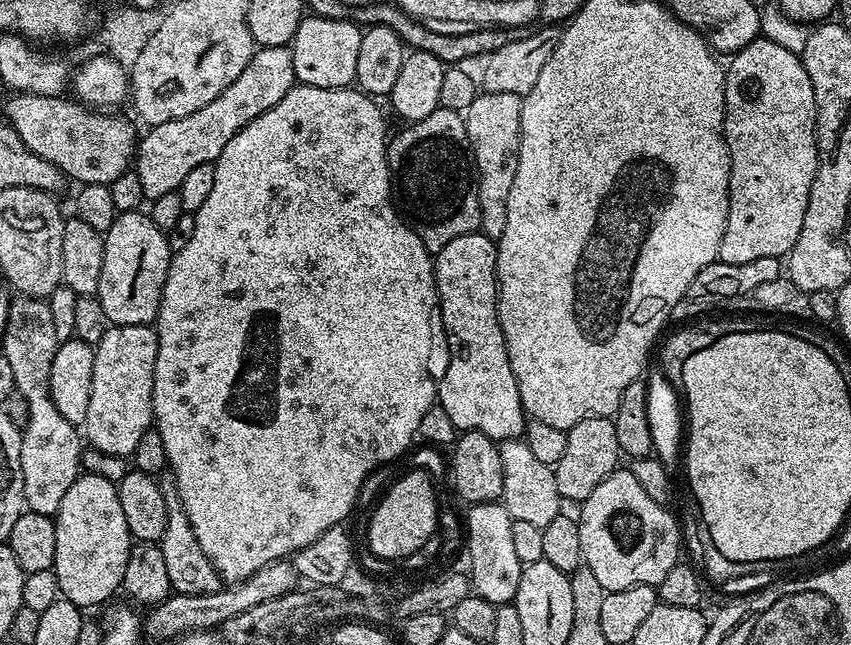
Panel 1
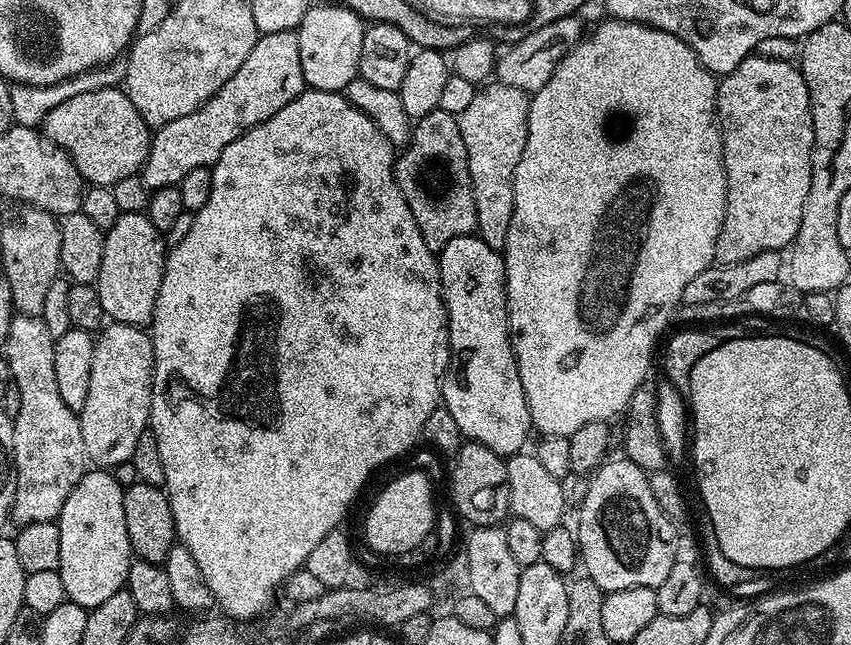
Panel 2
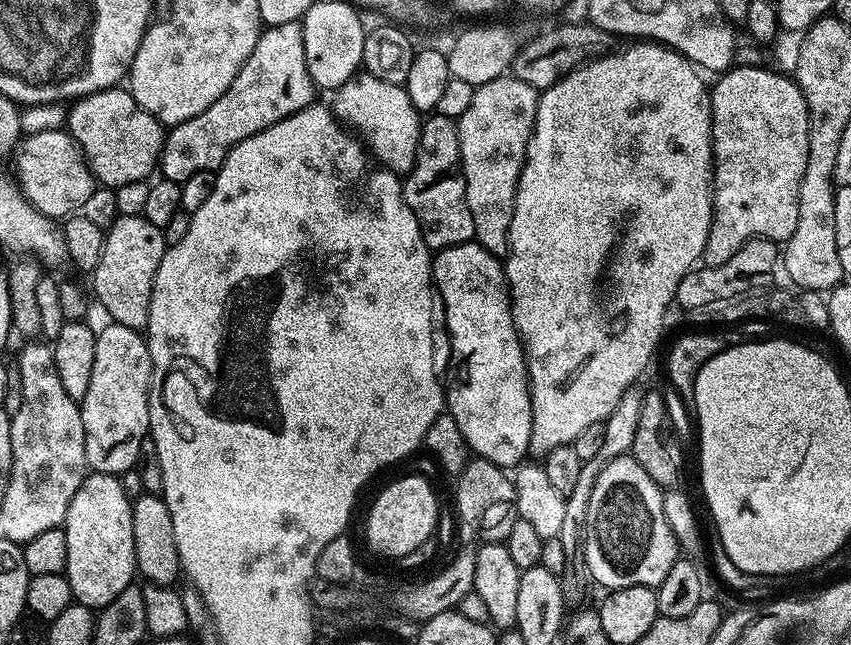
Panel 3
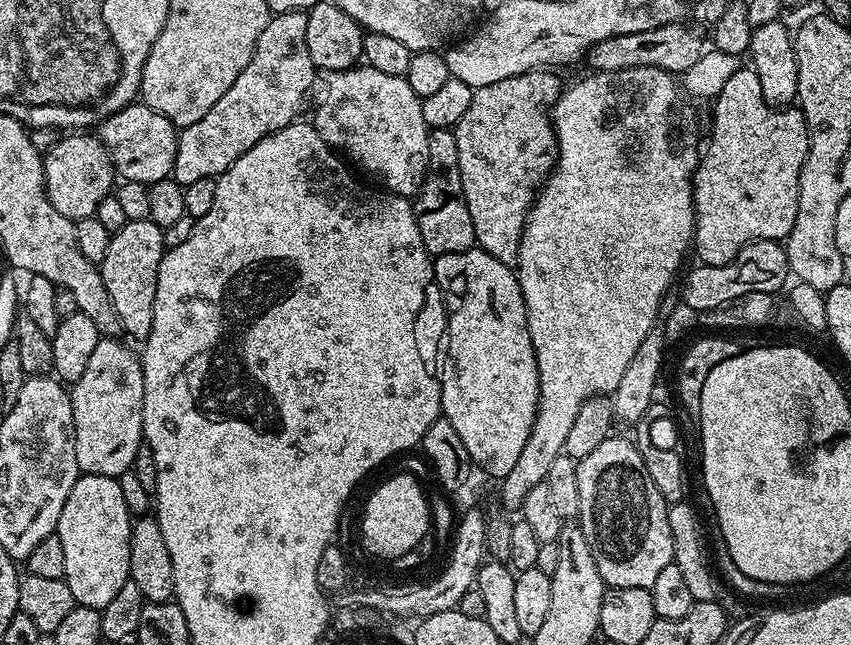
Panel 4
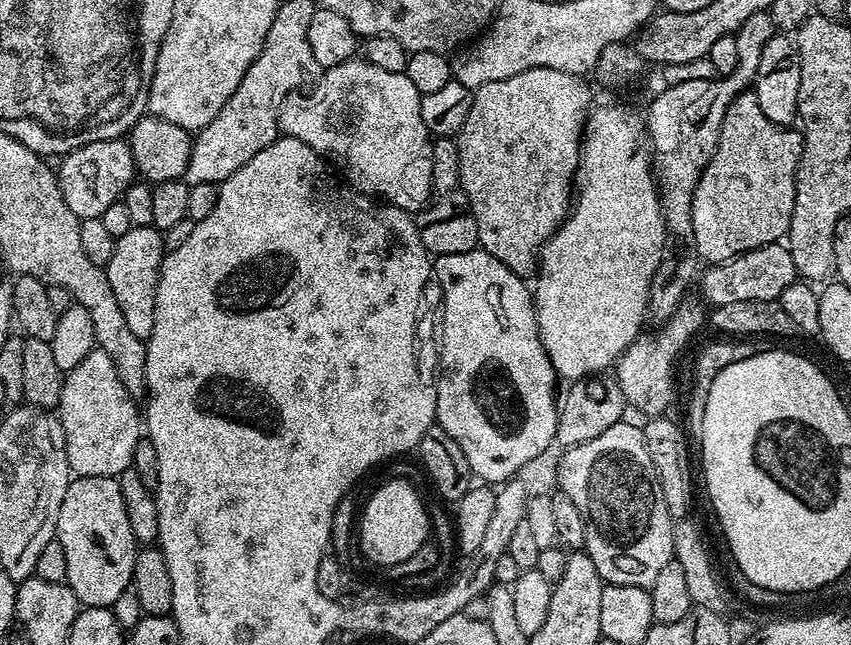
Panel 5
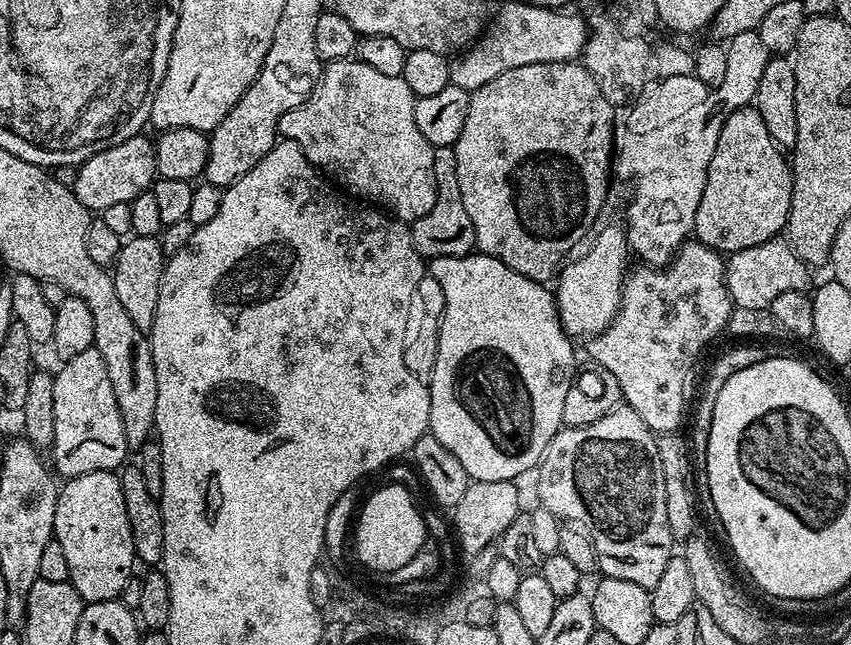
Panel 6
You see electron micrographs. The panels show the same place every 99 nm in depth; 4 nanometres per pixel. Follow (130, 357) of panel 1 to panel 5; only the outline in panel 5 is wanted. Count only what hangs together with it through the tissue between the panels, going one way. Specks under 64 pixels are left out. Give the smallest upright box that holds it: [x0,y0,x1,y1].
[58,346,142,477]

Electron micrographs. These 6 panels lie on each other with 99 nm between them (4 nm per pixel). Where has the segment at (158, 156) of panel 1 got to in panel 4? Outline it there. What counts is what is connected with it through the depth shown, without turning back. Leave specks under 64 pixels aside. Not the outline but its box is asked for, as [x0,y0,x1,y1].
[171,11,318,186]

